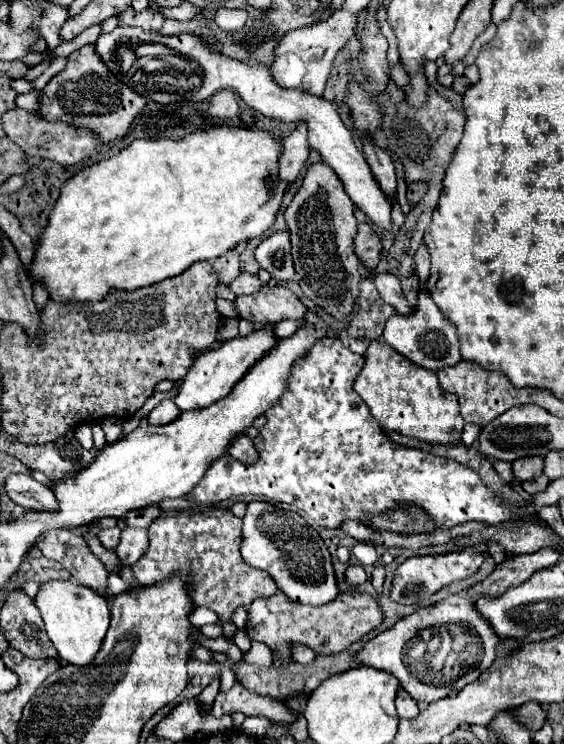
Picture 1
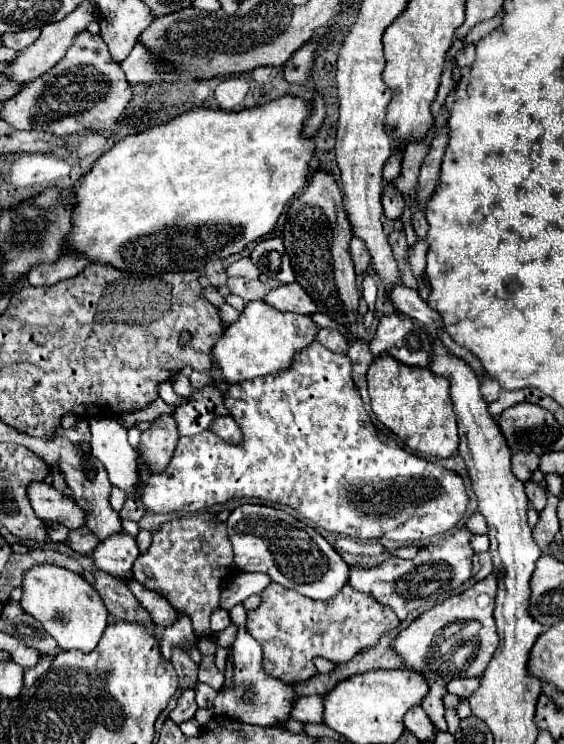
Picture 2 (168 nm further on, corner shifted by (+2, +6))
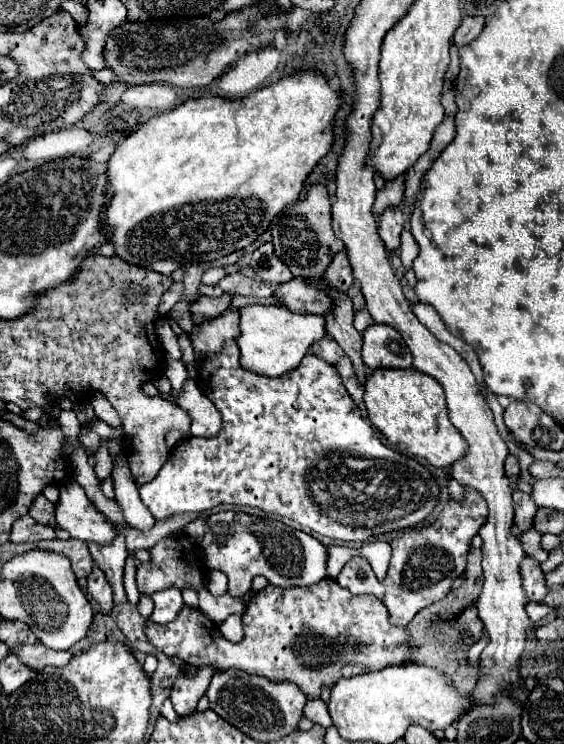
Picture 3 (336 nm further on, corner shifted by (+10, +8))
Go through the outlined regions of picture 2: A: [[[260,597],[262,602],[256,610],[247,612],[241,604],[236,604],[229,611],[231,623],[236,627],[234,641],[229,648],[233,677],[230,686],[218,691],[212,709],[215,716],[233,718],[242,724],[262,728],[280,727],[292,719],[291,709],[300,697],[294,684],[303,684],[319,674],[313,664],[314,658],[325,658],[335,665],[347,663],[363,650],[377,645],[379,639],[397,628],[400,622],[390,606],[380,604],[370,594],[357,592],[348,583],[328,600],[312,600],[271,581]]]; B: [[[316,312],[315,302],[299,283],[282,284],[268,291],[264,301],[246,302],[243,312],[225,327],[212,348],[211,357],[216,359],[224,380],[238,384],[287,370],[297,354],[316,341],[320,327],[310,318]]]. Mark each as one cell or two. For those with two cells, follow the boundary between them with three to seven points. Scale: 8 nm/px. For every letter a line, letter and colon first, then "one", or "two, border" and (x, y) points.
A: two, border (248, 612), (245, 627), (261, 648), (261, 665), (263, 670), (268, 675), (293, 685)
B: two, border (263, 301), (273, 305), (280, 311), (309, 315)

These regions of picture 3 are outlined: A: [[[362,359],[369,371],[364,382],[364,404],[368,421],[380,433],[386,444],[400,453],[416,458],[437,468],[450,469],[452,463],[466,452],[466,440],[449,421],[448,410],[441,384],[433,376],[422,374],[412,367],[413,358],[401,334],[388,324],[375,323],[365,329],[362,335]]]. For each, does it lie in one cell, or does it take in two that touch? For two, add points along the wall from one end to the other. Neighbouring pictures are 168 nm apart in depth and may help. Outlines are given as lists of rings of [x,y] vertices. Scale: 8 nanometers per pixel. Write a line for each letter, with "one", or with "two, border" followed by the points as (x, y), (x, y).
A: two, border (411, 367), (377, 367), (369, 372)

